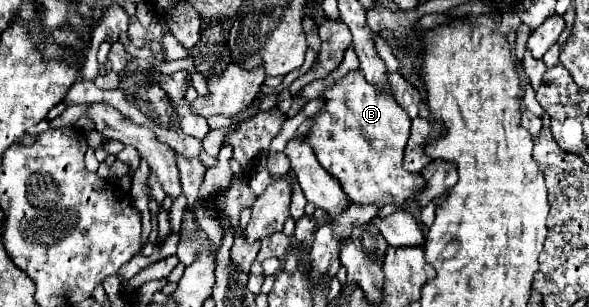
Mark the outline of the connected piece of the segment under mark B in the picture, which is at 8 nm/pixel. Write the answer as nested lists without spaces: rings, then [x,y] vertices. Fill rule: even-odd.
[[[361,70],[349,72],[333,88],[327,88],[323,98],[327,104],[321,110],[321,114],[315,116],[315,126],[309,130],[309,136],[305,140],[313,148],[319,164],[331,176],[335,176],[339,180],[343,192],[349,196],[349,200],[355,204],[373,204],[377,208],[387,206],[387,204],[401,208],[405,204],[415,202],[417,194],[425,188],[425,178],[423,178],[423,174],[413,174],[403,168],[411,118],[395,102],[395,98],[385,96],[385,92],[377,92],[377,88],[367,84],[365,76],[361,76]]]

